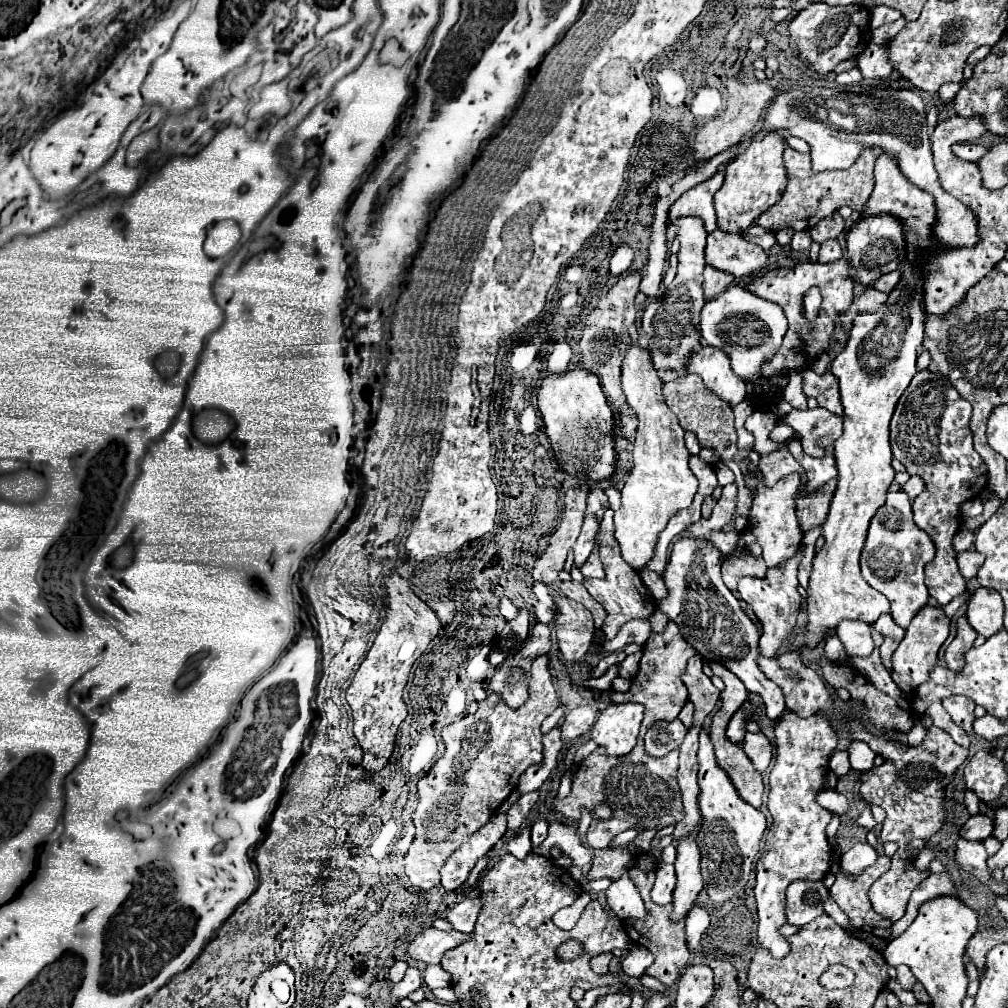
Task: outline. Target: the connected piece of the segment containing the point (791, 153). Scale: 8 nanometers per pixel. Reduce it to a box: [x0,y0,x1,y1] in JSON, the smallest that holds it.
[756,147,876,231]

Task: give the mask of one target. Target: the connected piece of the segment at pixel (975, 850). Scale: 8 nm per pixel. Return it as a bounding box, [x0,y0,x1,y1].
[954,839,1006,895]

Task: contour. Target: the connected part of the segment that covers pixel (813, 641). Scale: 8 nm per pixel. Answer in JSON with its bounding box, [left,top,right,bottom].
[792,265,924,647]

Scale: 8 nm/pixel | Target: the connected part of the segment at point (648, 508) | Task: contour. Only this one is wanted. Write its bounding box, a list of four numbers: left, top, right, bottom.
[614,345,698,571]

